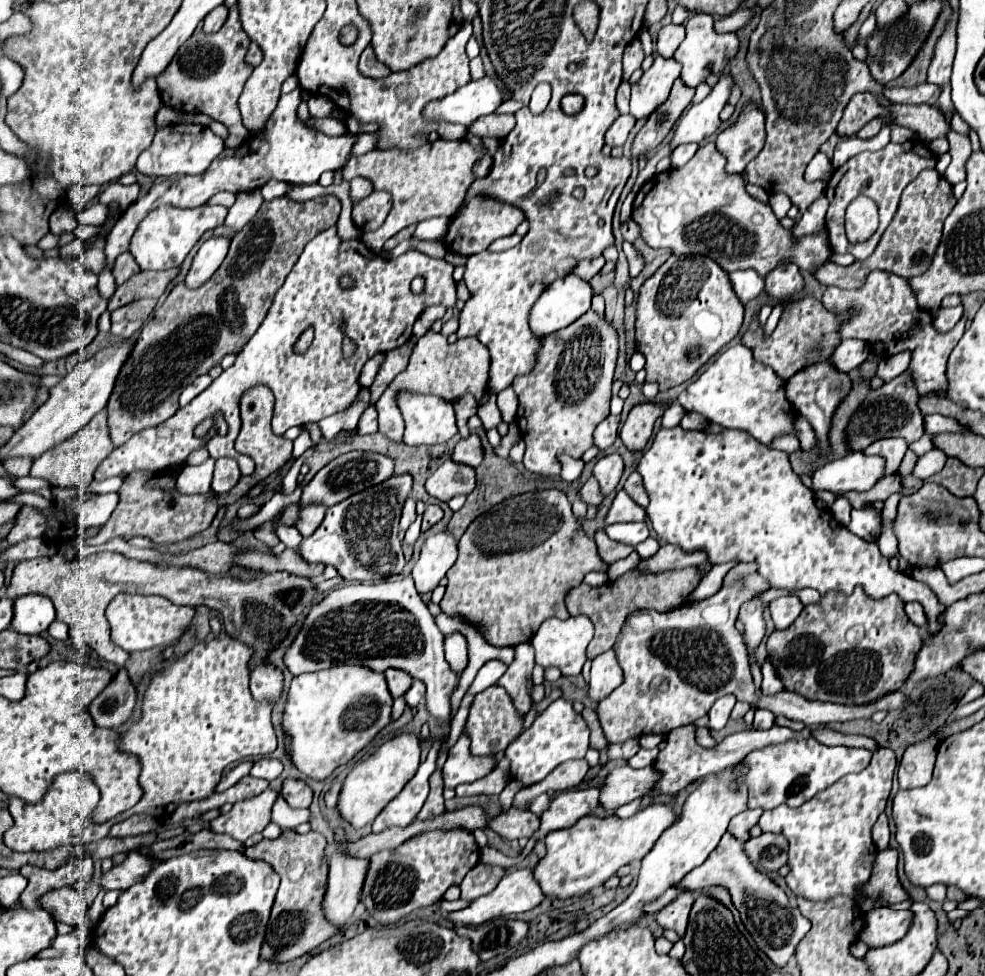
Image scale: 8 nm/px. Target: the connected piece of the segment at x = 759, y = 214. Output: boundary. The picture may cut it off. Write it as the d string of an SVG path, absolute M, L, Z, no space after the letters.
M714 143L700 145L696 155L678 169L670 169L664 173L654 175L636 195L634 199L634 213L632 217L638 221L642 229L642 237L650 247L664 247L672 249L676 255L686 253L702 253L712 257L722 269L728 273L738 271L738 269L756 269L762 277L778 265L778 261L794 261L802 271L814 273L814 269L822 267L824 263L830 263L832 249L828 245L828 235L826 231L818 235L808 235L802 239L792 239L790 231L784 229L778 219L774 217L770 205L760 203L758 199L750 197L744 189L744 179L738 173L726 173L726 157L718 153L718 147Z

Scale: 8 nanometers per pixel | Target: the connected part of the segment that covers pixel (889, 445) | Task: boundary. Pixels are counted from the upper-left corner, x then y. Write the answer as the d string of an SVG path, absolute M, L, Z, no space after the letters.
M890 437L890 439L878 439L874 441L870 447L866 447L863 450L865 455L880 455L880 457L886 457L886 473L896 473L904 453L908 449L908 443L902 441L902 437Z

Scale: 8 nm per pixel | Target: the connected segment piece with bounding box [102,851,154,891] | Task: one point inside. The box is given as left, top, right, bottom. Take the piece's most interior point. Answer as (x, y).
(136, 865)

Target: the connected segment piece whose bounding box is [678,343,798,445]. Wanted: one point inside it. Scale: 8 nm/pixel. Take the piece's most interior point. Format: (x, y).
(736, 392)

